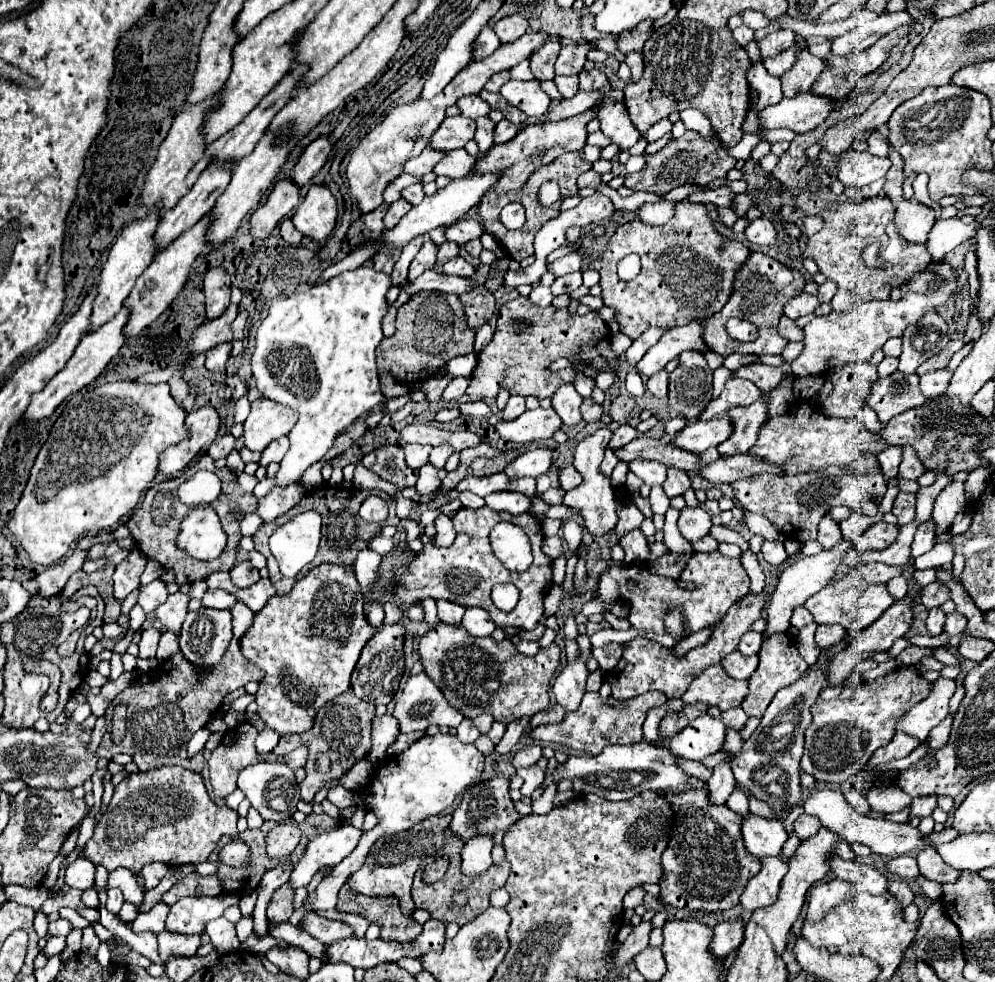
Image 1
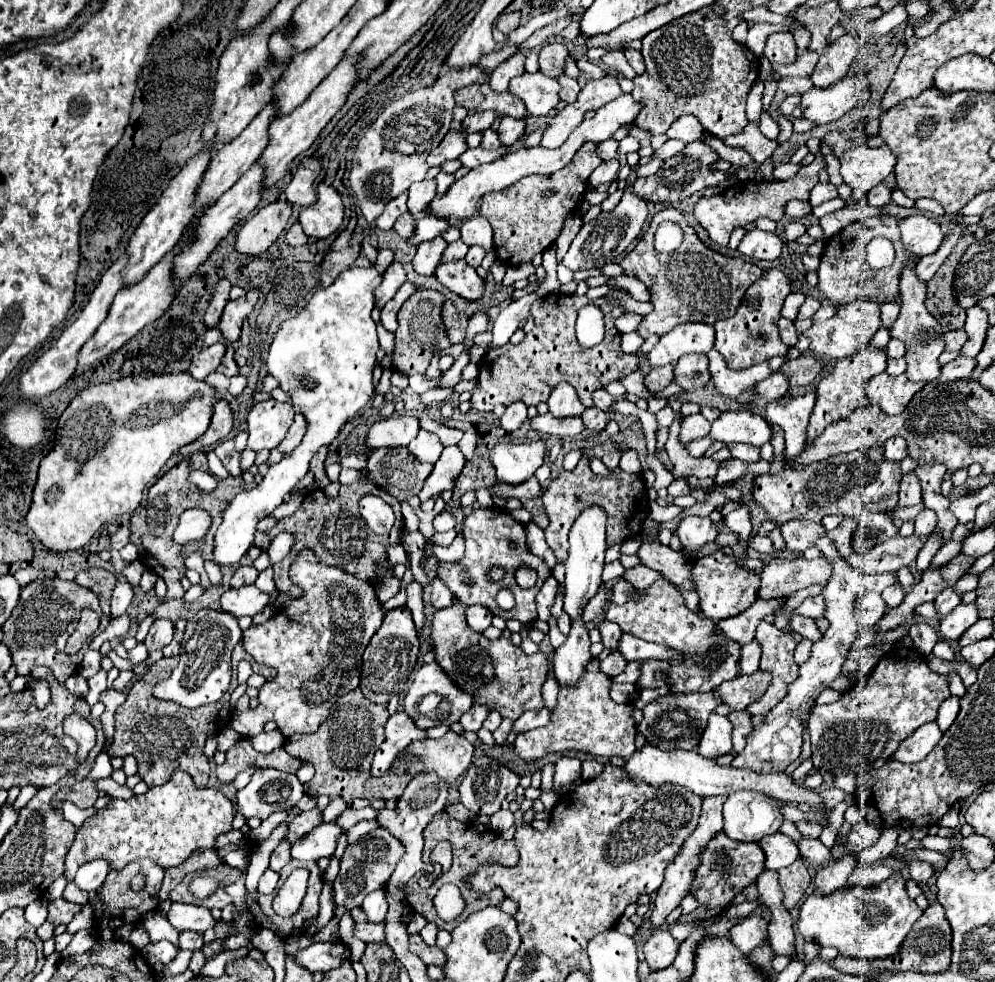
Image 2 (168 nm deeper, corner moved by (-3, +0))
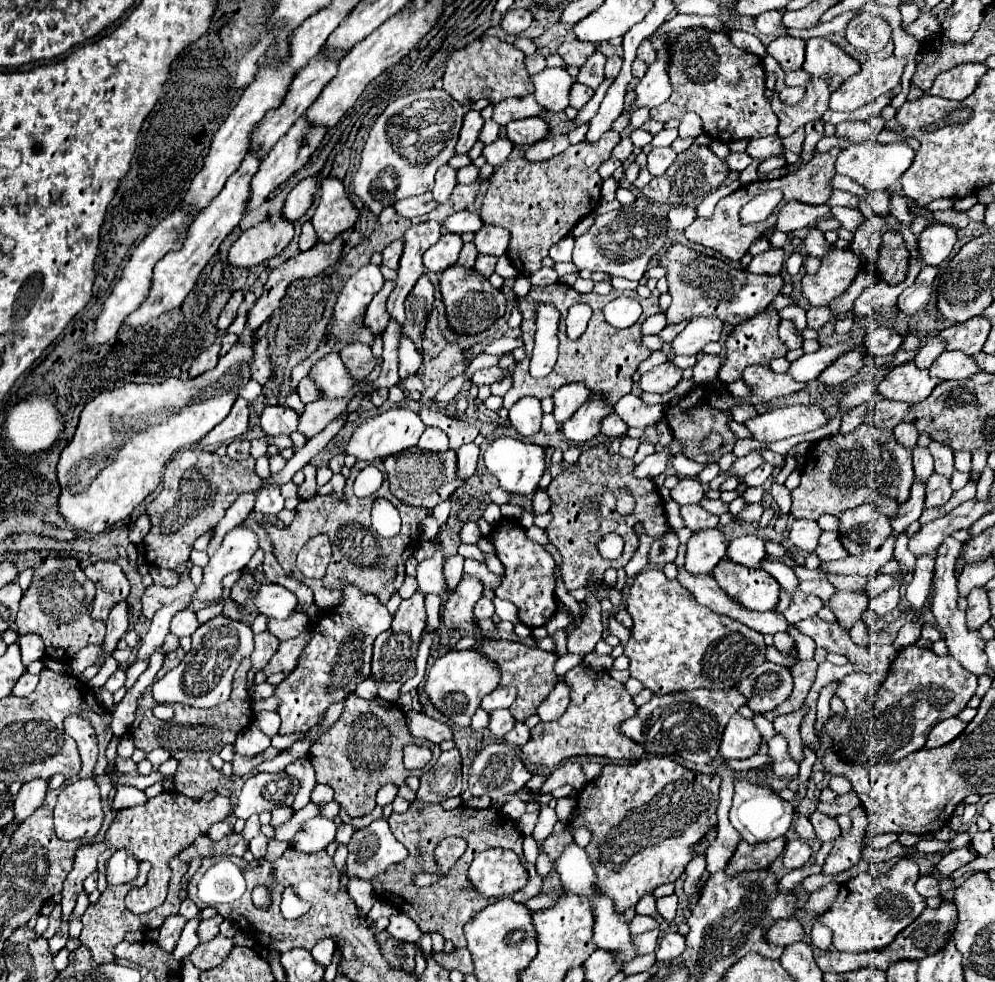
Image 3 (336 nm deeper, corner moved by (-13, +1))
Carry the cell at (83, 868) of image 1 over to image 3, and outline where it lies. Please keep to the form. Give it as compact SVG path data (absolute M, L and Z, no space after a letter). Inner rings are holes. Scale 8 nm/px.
M119 849L109 861L107 861L107 881L109 885L119 883L131 883L139 875L139 863L133 857L129 849Z

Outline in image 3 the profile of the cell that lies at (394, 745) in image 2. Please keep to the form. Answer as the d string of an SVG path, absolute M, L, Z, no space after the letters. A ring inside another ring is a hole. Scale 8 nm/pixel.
M409 711L407 713L407 723L409 723L411 735L415 739L425 739L429 743L441 743L441 741L453 739L453 729L447 723L435 721L435 719L427 717L425 713Z

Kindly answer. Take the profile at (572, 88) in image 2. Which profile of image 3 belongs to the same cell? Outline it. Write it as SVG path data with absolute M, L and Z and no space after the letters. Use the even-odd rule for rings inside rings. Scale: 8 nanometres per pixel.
M575 83L573 87L571 87L571 95L569 95L569 105L571 107L575 107L577 111L579 109L583 109L583 105L593 97L593 89L589 89L589 87L585 87L585 85L581 85L581 83Z

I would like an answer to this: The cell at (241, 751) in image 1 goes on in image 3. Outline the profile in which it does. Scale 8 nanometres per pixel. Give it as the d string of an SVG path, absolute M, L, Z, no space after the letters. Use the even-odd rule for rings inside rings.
M273 747L265 749L263 753L259 753L259 755L255 755L255 757L235 755L235 757L233 757L233 773L235 773L235 777L251 775L259 763L263 763L263 761L267 761L267 759L273 759L273 757L277 757L277 755L279 755L279 751L273 749Z

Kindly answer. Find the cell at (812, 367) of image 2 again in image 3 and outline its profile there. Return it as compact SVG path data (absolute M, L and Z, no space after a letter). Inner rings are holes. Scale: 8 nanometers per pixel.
M861 349L849 351L843 357L839 357L833 365L829 365L829 369L825 369L825 373L821 373L819 381L825 385L837 385L843 383L847 379L851 379L853 375L857 375L863 367L865 367L865 357Z

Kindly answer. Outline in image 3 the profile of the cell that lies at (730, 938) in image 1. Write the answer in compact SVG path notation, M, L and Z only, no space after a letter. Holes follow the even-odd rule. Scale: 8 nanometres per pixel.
M785 919L785 921L777 921L769 933L767 933L767 941L773 943L773 945L781 945L781 947L787 947L795 941L801 941L803 939L803 925L797 921L797 919Z

